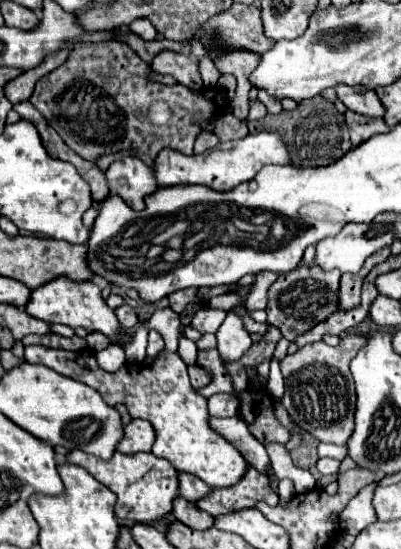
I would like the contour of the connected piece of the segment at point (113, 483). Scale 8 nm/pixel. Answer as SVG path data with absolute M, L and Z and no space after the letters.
M72 450L66 454L66 462L86 468L96 480L116 494L116 518L120 520L152 522L172 512L172 500L178 496L178 472L172 470L168 460L156 458L152 452L138 452L130 456L114 452L110 460L102 460L82 450Z

